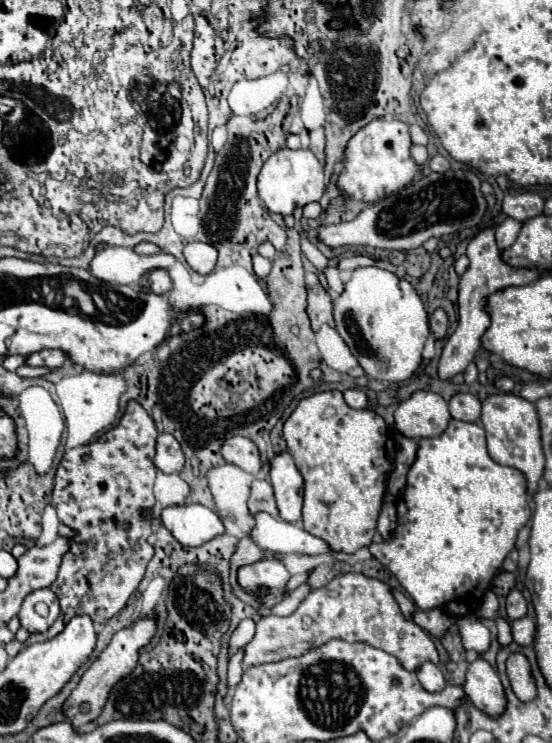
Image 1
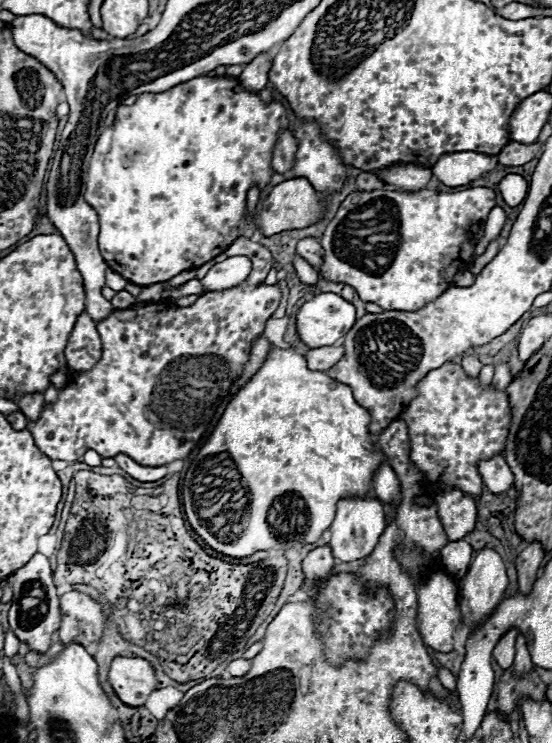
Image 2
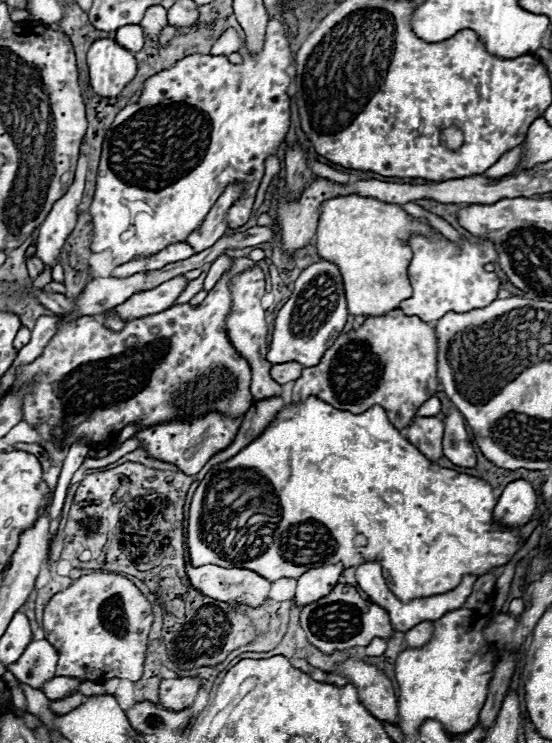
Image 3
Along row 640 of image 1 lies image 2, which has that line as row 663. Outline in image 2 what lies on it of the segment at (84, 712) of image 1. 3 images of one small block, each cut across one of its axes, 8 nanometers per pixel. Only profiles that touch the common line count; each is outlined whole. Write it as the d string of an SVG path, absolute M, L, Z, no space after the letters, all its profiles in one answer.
M116 656L108 670L108 682L128 706L142 706L148 694L156 690L154 668L144 658Z

